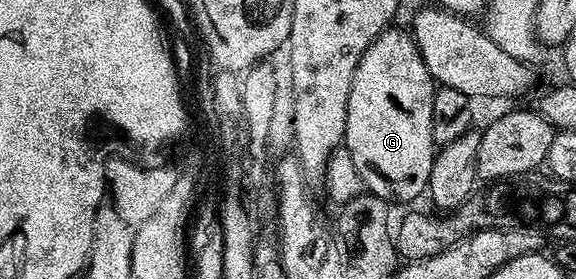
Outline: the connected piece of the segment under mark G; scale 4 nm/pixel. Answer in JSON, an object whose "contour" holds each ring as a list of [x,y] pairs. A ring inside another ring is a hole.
{"contour":[[[391,26],[379,34],[372,46],[362,55],[352,78],[352,90],[348,94],[348,122],[344,146],[360,170],[365,191],[379,196],[387,202],[406,200],[412,202],[427,191],[429,175],[432,172],[436,145],[432,138],[432,98],[436,81],[430,76],[424,58],[414,44],[409,31],[401,32],[398,26]]]}

